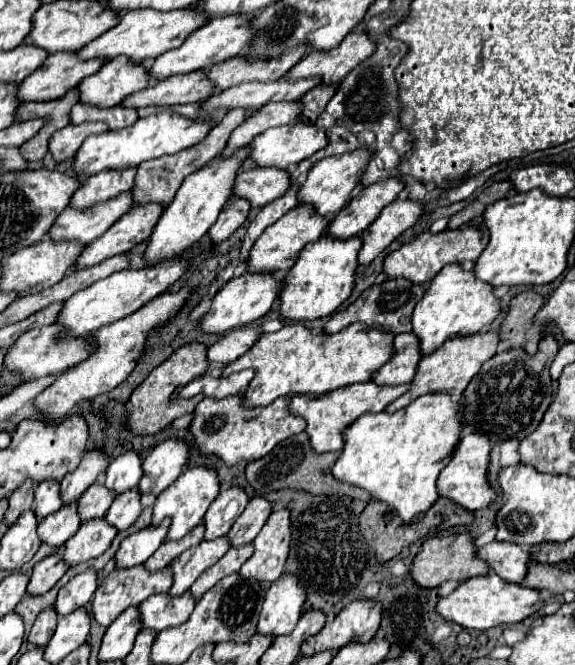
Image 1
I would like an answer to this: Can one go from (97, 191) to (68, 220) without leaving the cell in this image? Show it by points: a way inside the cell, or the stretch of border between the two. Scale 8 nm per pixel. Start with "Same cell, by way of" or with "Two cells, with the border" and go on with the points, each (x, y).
Two cells, with the border (69, 206), (81, 211), (92, 209), (92, 206), (110, 201), (112, 198), (131, 190)

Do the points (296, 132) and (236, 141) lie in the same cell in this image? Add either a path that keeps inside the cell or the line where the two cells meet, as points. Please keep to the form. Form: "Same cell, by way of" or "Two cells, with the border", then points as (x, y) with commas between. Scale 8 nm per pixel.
Two cells, with the border (247, 146), (257, 135), (264, 133), (267, 129), (290, 125), (297, 121)

